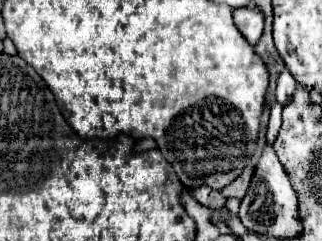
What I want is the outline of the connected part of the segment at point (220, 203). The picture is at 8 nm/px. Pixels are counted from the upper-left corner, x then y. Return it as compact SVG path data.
M208 185L196 187L196 189L192 191L192 197L194 197L200 205L204 205L204 207L208 207L208 209L216 209L216 211L224 209L224 203L226 203L226 197L224 197L220 191L210 189Z

